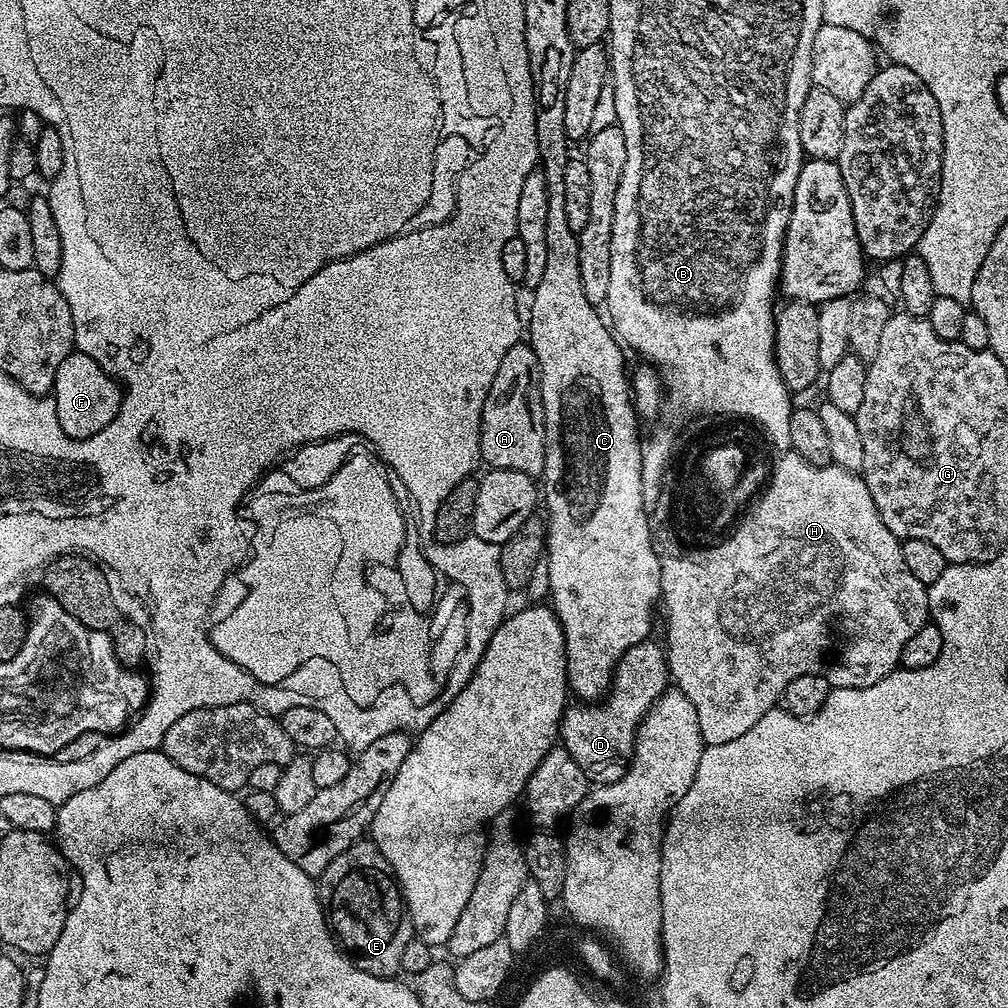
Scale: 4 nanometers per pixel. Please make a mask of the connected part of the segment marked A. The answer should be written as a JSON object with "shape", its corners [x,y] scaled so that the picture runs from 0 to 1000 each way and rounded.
{"shape":[[[517,339],[502,347],[494,371],[486,379],[476,416],[476,454],[484,464],[514,466],[529,474],[539,473],[542,427],[536,390],[536,364],[528,342]]]}

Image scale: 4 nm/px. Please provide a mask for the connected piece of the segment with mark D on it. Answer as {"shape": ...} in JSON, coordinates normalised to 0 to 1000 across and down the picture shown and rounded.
{"shape":[[[649,635],[633,637],[617,649],[598,696],[567,696],[560,703],[555,737],[577,760],[584,775],[592,779],[613,776],[621,768],[639,709],[651,699],[658,687],[664,686],[663,653],[660,644],[656,640],[654,643]]]}

